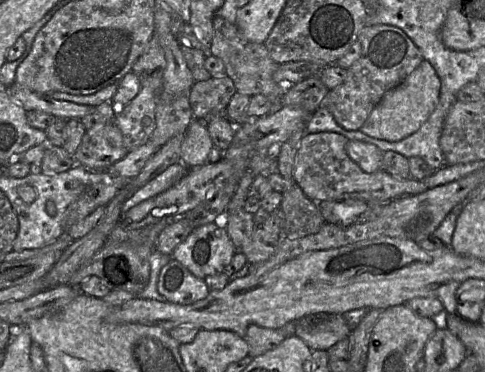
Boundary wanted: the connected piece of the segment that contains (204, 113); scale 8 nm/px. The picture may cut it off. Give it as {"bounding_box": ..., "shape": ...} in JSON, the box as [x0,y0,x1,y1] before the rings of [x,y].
{"bounding_box":[188,76,235,120],"shape":[[[227,76],[195,82],[188,92],[193,117],[208,120],[215,116],[225,116],[225,110],[235,93],[235,85]]]}

